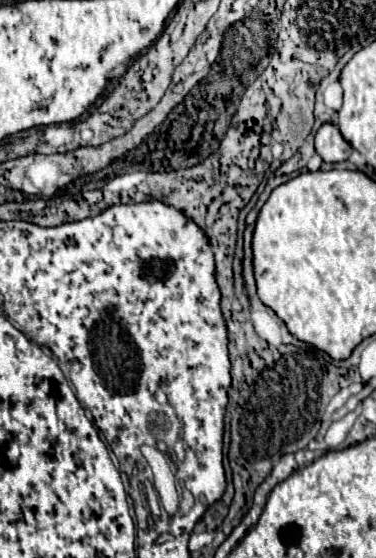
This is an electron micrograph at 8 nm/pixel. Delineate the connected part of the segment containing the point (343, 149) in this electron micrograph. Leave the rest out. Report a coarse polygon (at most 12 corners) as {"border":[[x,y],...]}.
{"border":[[337,125],[315,133],[315,151],[323,161],[347,161],[353,147]]}

